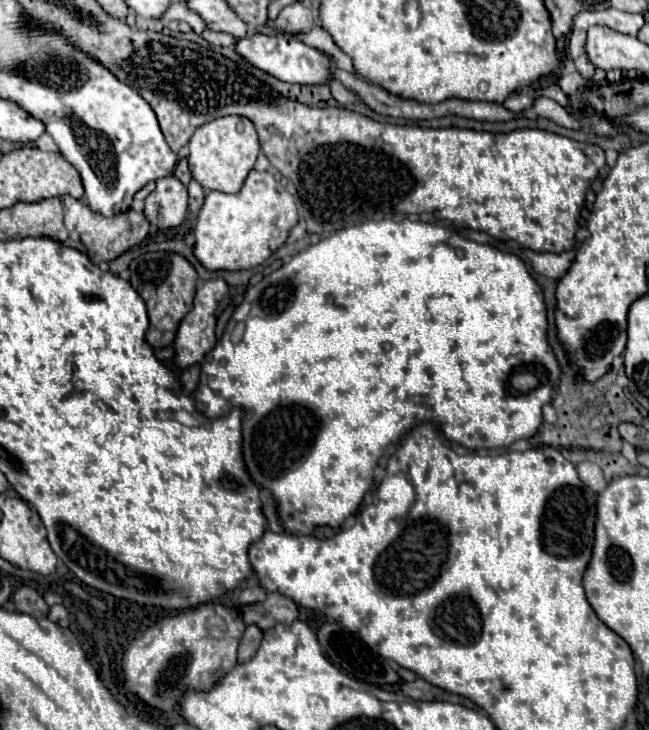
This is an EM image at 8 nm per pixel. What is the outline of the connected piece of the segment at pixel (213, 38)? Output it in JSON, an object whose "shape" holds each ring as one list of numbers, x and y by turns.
{"shape":[[204,30,202,34,210,44,214,46,234,46,238,40,232,36,232,34,226,34,226,32,214,32,214,30]]}

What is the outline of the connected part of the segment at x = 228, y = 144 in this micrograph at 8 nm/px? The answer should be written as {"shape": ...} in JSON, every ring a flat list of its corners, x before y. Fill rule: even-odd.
{"shape":[[224,116,200,126,190,138,190,172,206,190,220,192,238,192,254,168,260,142,254,130,254,124,244,116]]}

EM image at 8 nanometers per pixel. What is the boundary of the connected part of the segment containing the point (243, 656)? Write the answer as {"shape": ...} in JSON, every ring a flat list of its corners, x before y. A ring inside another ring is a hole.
{"shape":[[248,626,240,644,240,652,238,652,238,664,244,664,244,660,250,660,256,652,256,648,260,646,262,640,262,630,258,626]]}

